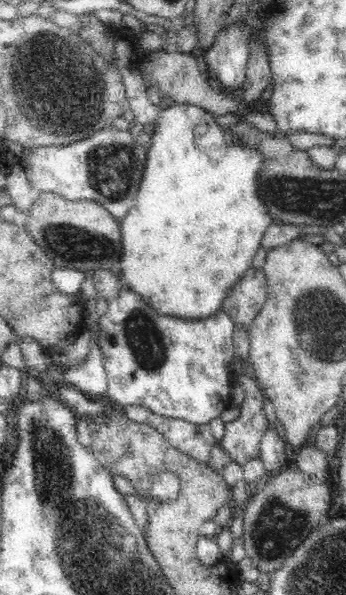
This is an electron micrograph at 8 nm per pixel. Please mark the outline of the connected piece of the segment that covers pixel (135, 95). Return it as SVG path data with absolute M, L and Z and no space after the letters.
M121 68L120 71L126 86L129 108L134 114L134 123L141 124L141 126L144 126L151 132L151 146L146 150L147 166L142 174L143 182L141 183L141 188L139 188L139 194L135 198L133 208L129 210L129 214L124 216L120 224L121 252L119 265L121 277L126 278L129 290L143 298L144 302L147 302L147 306L151 307L151 310L157 311L160 315L175 319L209 319L211 315L214 315L215 312L222 308L223 301L228 295L228 290L252 267L251 262L255 258L259 247L262 246L265 230L274 221L267 207L259 199L259 194L256 191L255 178L259 176L262 158L260 158L259 151L249 145L239 143L239 139L236 139L233 134L223 130L223 127L217 124L215 115L207 113L204 108L175 103L159 109L147 98L147 86L138 70Z

